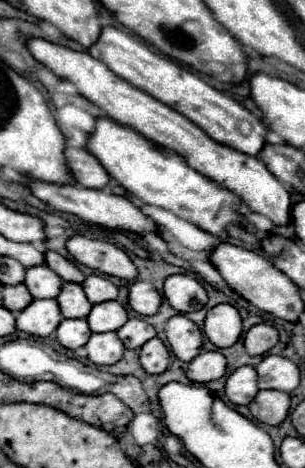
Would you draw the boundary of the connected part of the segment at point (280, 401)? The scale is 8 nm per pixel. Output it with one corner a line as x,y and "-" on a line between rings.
259,390
259,394
249,404
251,414
263,424
281,424
289,412
289,394
279,390

